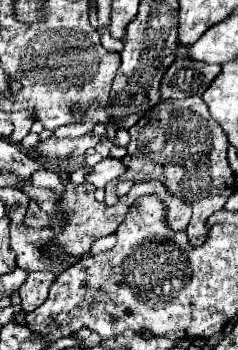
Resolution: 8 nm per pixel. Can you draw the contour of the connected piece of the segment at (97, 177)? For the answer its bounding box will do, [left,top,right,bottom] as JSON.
[85,157,127,187]

